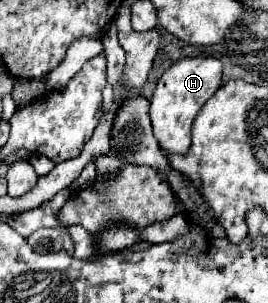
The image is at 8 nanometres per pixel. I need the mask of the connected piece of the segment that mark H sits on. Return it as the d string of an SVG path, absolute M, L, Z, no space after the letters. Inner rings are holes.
M183 58L173 64L157 82L155 94L151 98L151 124L159 146L171 154L187 154L191 146L191 124L201 110L201 106L219 90L221 86L221 62L217 58Z

